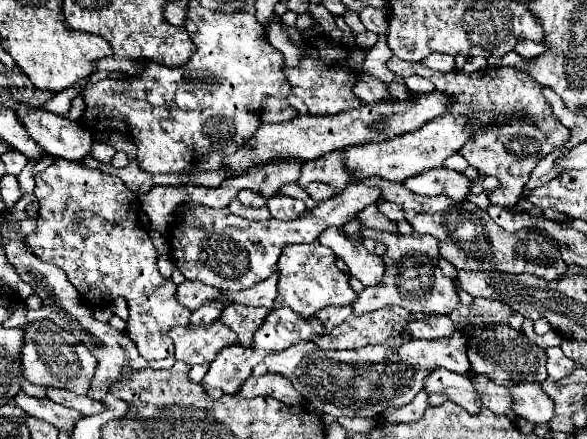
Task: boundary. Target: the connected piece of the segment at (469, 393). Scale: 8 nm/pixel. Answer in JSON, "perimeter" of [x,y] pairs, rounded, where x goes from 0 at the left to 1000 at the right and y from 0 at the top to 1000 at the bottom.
{"perimeter":[[[744,838],[727,856],[724,888],[731,897],[741,897],[741,893],[761,897],[768,916],[789,925],[799,943],[819,943],[823,925],[816,916],[813,888],[809,888],[806,870],[799,866],[799,856],[792,856],[792,852],[779,852],[779,847],[765,847],[758,838]]]}

